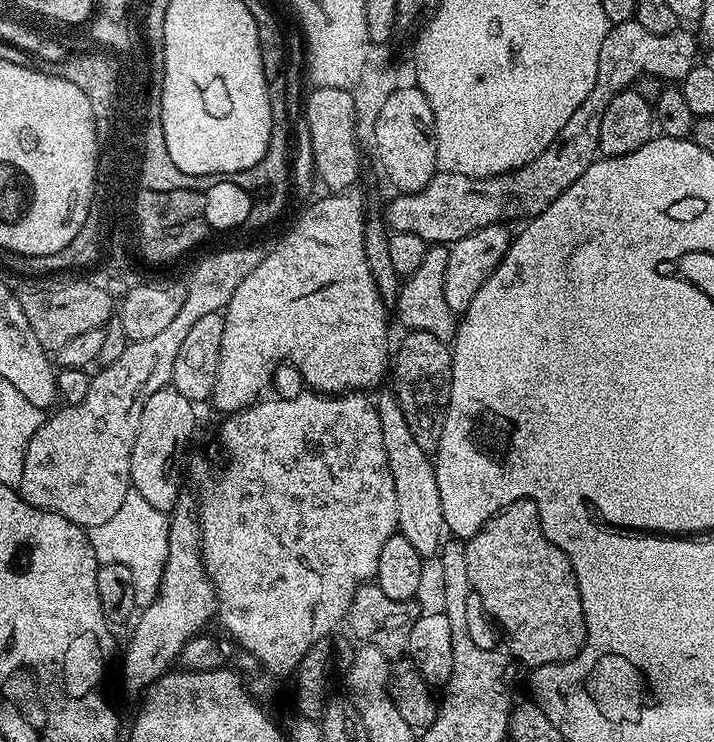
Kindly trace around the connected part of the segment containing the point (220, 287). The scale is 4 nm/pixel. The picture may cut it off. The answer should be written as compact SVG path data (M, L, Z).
M228 248L204 257L193 270L192 277L186 280L186 302L182 302L173 320L159 334L154 334L154 338L131 341L117 361L103 365L99 369L100 373L92 376L90 391L86 393L86 398L82 398L82 402L61 407L61 412L53 411L53 416L49 415L38 426L34 438L30 438L26 446L22 482L18 485L20 496L27 504L62 514L62 518L85 530L99 526L118 514L126 494L132 488L130 454L134 454L134 438L138 438L138 422L142 422L142 406L146 398L171 385L178 346L182 346L182 338L186 338L194 322L198 322L202 314L223 313L234 290L238 290L238 282L242 282L242 278L246 278L246 274L250 274L250 270L254 270L263 257L263 253L254 248Z

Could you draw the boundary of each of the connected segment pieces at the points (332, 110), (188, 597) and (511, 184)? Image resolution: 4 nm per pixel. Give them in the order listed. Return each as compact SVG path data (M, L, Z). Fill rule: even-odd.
M313 87L302 104L314 150L315 175L329 193L346 192L360 176L360 152L356 146L356 100L347 88Z
M182 498L176 503L168 528L169 557L166 558L157 598L135 617L136 629L124 652L124 688L137 694L151 688L154 681L177 663L180 651L188 640L203 633L207 629L204 627L214 620L218 612L216 587L212 585L204 560L200 557L200 525L193 501L191 504L188 498Z
M635 18L609 27L606 38L602 38L602 50L598 50L598 74L586 102L570 114L570 122L562 126L558 138L538 158L523 164L515 172L504 172L501 176L467 176L453 172L437 171L432 181L422 190L393 195L388 204L386 224L392 232L418 234L425 244L451 246L466 234L482 230L491 224L501 223L503 216L524 216L531 218L544 212L546 206L554 202L567 188L598 159L600 151L600 127L606 106L620 92L627 92L635 80L640 80L644 72L657 76L660 82L679 82L694 67L697 59L698 40L685 30L670 34L650 34L642 30Z

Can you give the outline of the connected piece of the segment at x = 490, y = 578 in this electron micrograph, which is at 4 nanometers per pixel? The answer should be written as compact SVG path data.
M520 497L514 502L505 505L503 510L494 515L480 528L478 534L465 541L464 553L466 554L466 570L469 571L470 582L473 593L480 600L483 608L504 628L508 636L507 653L526 664L528 668L540 667L542 665L558 664L562 661L574 659L581 652L582 646L588 640L588 631L586 630L585 611L582 610L582 600L580 594L579 577L574 574L573 564L567 558L564 551L558 549L558 546L550 542L542 530L540 516L537 514L536 503L528 497Z

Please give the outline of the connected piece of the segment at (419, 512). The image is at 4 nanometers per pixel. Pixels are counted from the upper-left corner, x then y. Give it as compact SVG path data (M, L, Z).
M385 390L380 397L375 397L376 413L378 414L378 422L382 426L382 446L386 446L386 458L390 466L390 474L394 478L394 498L398 502L398 522L396 523L399 535L406 538L406 542L410 542L410 546L414 546L414 550L418 550L418 554L422 558L435 557L439 553L442 545L446 540L446 529L444 527L444 515L442 514L442 498L438 498L438 478L436 477L436 466L433 457L429 453L422 450L422 446L418 446L417 440L414 438L414 433L410 431L410 426L406 423L406 417L402 414L402 406L398 402L396 393L391 390Z

